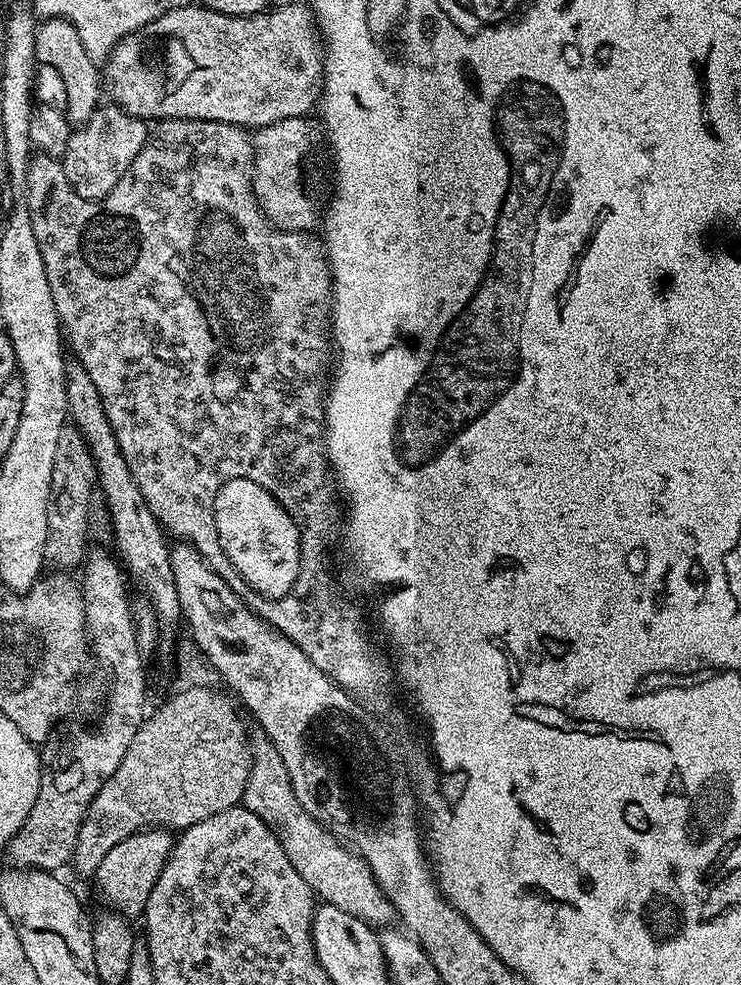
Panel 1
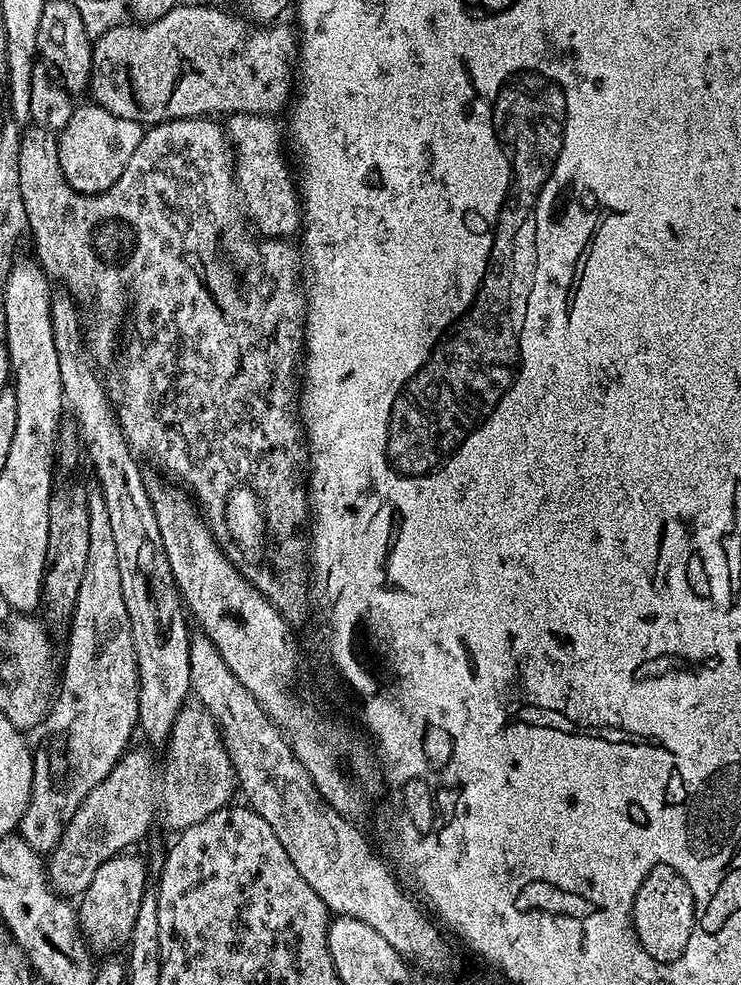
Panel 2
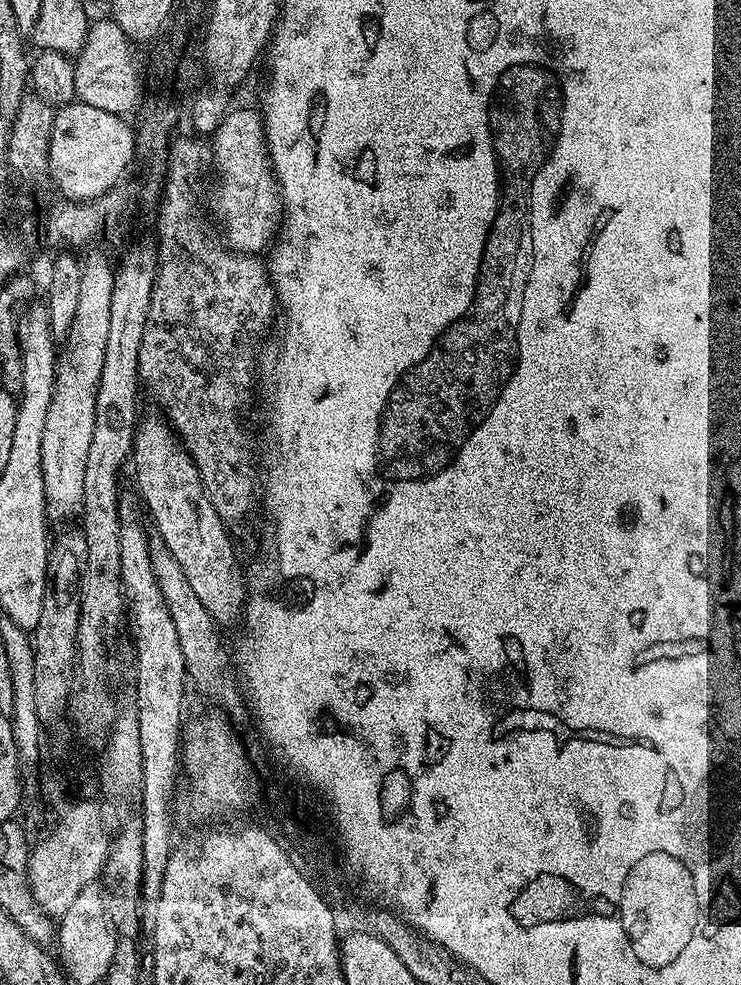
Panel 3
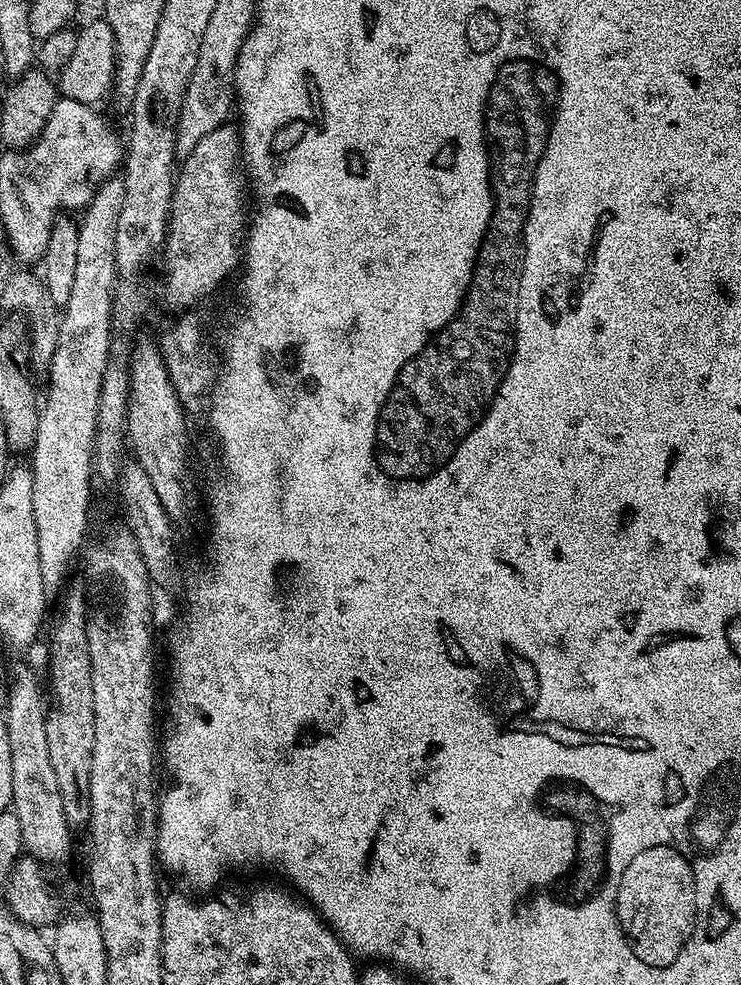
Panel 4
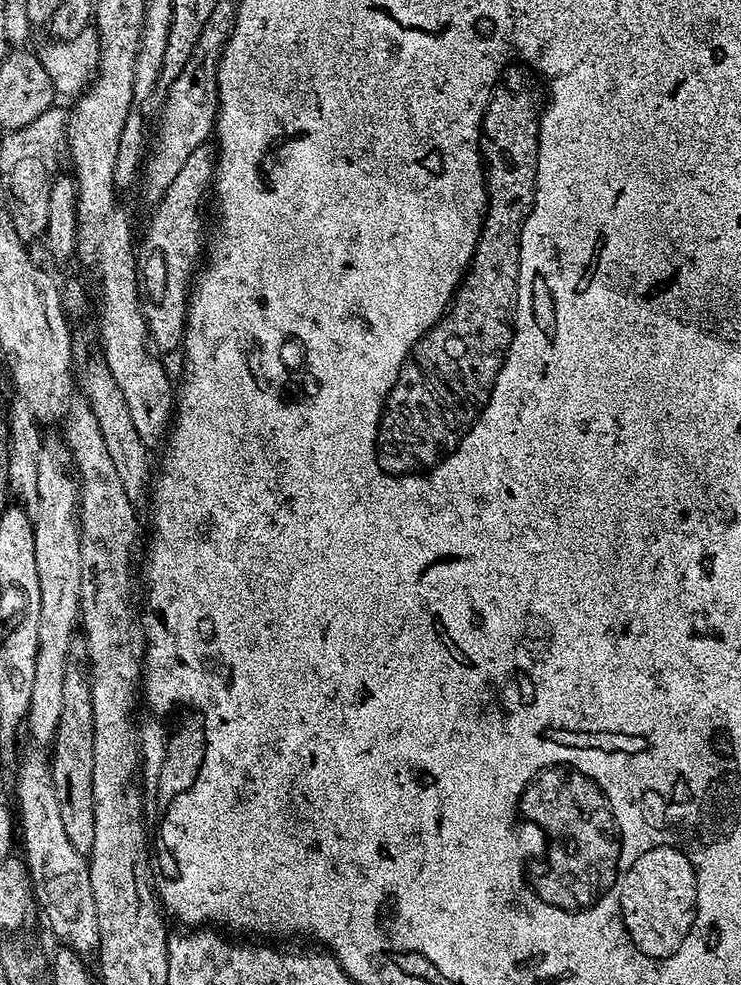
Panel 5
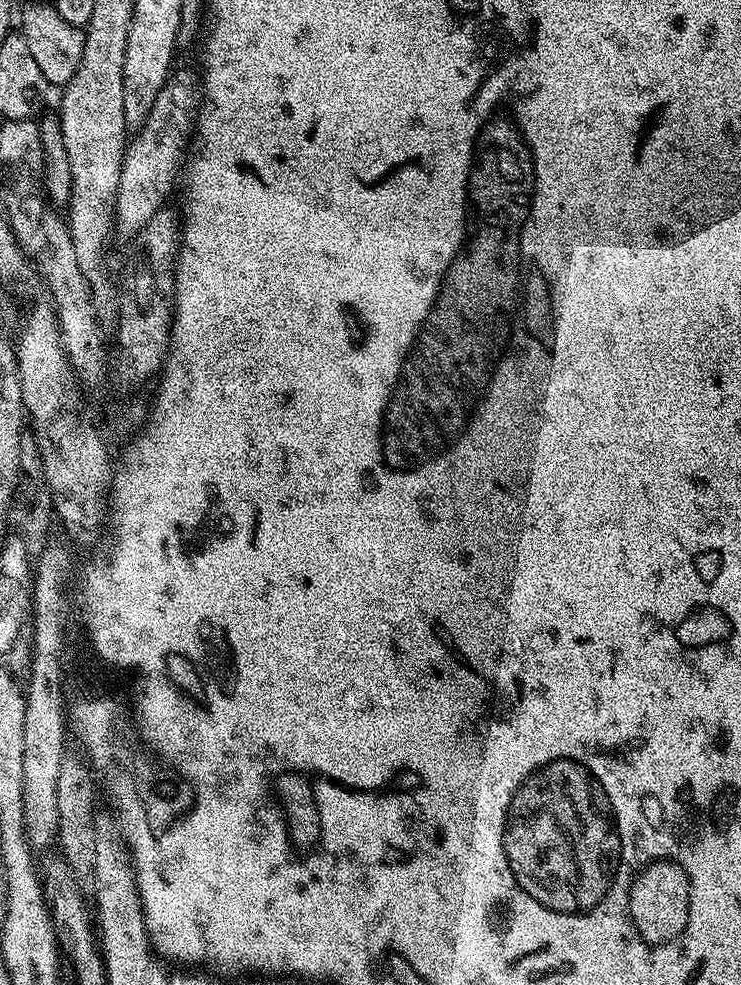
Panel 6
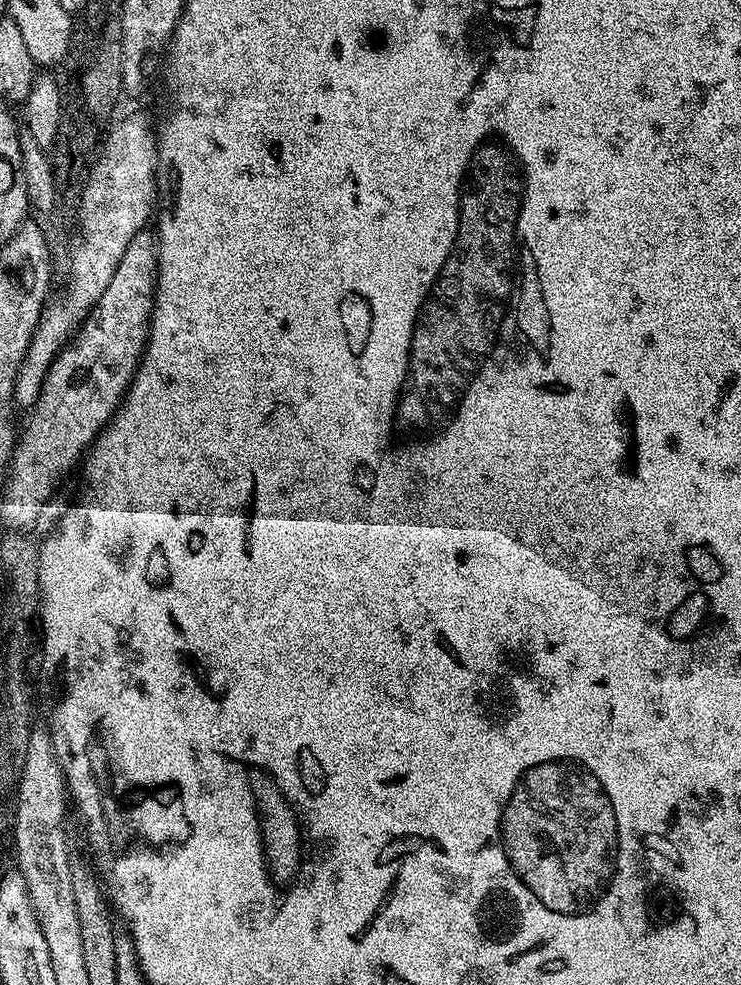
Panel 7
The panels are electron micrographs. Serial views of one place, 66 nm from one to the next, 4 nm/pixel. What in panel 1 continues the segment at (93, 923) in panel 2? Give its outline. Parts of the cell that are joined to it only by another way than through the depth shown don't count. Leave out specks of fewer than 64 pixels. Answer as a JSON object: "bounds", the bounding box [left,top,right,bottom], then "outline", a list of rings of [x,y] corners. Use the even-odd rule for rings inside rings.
{"bounds":[94,826,173,918],"outline":[[[159,826],[146,828],[118,842],[118,846],[114,846],[114,850],[110,850],[106,858],[102,858],[94,874],[96,888],[100,891],[101,898],[108,903],[105,905],[125,918],[143,917],[150,890],[154,890],[154,882],[158,882],[168,857],[172,854],[173,843],[173,833]]]}

